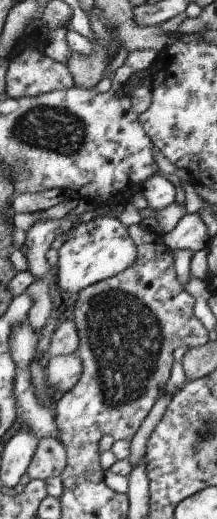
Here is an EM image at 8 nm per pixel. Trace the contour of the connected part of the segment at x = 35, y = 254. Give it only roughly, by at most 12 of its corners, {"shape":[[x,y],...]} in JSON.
{"shape":[[40,219],[26,231],[26,258],[34,281],[53,272],[46,252],[60,228],[73,222]]}

